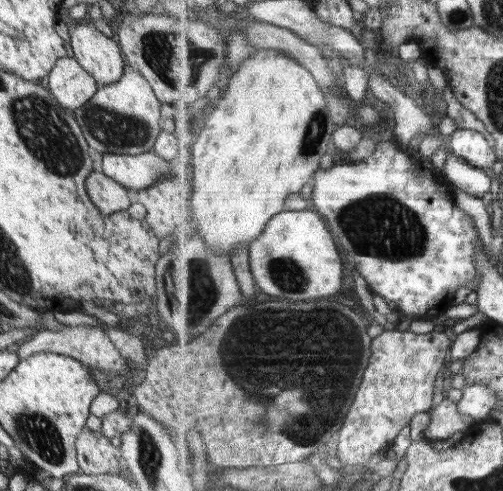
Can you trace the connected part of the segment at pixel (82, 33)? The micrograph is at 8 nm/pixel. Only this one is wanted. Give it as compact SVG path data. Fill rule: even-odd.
M93 23L75 25L69 31L73 57L95 77L99 87L121 78L125 60L116 37L105 36Z

